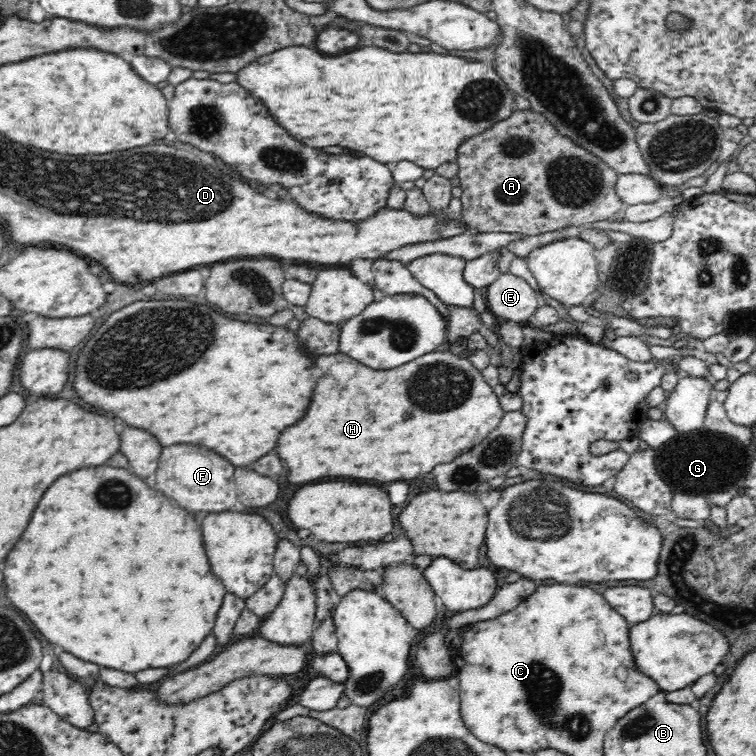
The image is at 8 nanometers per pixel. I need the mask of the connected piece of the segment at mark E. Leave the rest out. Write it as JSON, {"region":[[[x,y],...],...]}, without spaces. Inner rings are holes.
{"region":[[[512,273],[501,275],[486,288],[486,303],[490,316],[506,319],[506,322],[530,323],[538,308],[537,292],[524,279]]]}

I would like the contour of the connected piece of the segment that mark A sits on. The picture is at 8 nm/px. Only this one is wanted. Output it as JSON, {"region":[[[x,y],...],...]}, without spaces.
{"region":[[[515,109],[510,116],[478,136],[468,138],[458,154],[463,220],[474,232],[508,232],[536,236],[567,226],[610,220],[624,207],[614,190],[619,173],[571,138],[560,134],[548,119],[534,110]]]}

